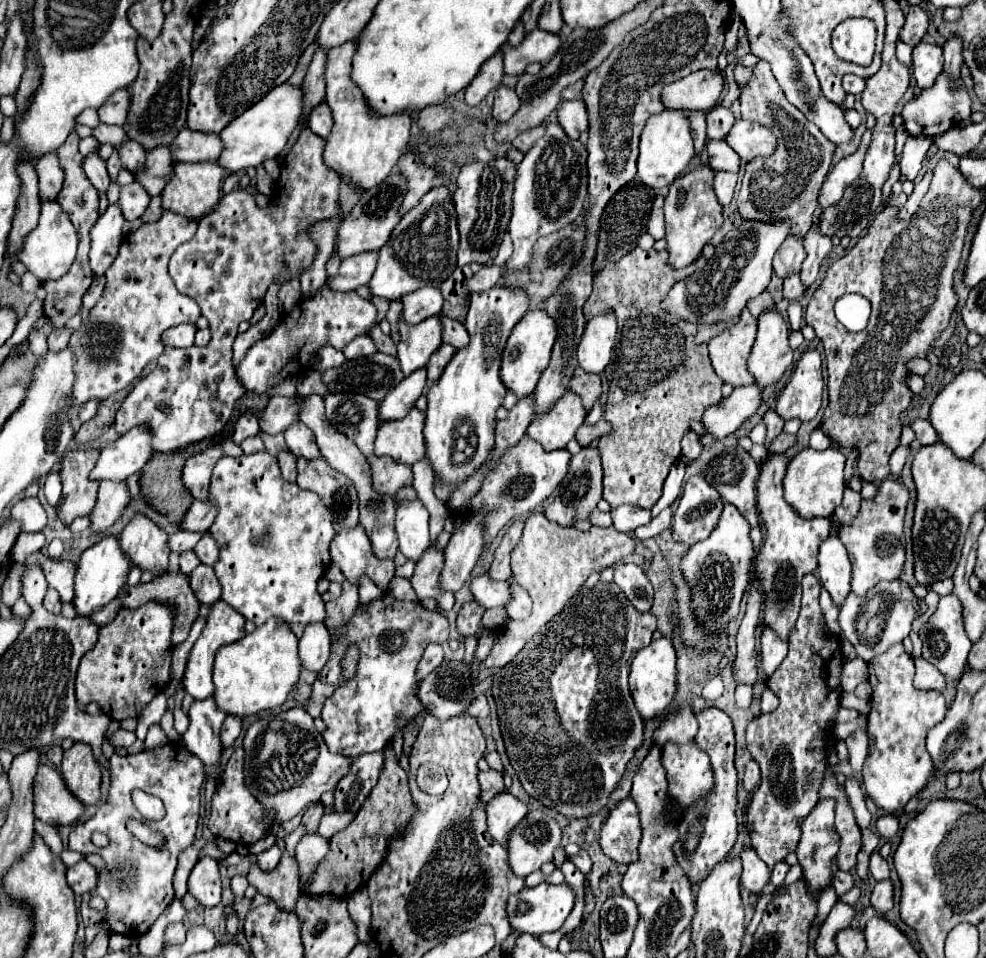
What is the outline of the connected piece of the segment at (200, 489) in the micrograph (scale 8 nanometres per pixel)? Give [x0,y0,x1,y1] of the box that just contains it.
[183,439,243,499]

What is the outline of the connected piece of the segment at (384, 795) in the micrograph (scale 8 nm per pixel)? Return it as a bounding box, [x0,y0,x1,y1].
[305,743,413,897]

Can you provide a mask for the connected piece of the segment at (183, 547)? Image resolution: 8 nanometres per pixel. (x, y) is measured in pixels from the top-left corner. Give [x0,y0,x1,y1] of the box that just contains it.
[169,531,203,553]

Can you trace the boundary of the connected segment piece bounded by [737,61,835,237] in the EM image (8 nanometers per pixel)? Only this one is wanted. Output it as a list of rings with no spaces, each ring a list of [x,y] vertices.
[[[759,61],[753,67],[751,79],[743,87],[739,87],[739,91],[741,91],[739,95],[741,117],[769,127],[777,137],[777,147],[773,155],[757,157],[747,163],[737,199],[739,213],[743,219],[759,219],[759,221],[791,219],[793,221],[791,233],[797,237],[805,237],[805,233],[813,223],[817,195],[831,167],[835,145],[831,145],[831,141],[827,141],[825,135],[785,99],[785,93],[781,91],[777,79],[773,77],[769,63]]]

